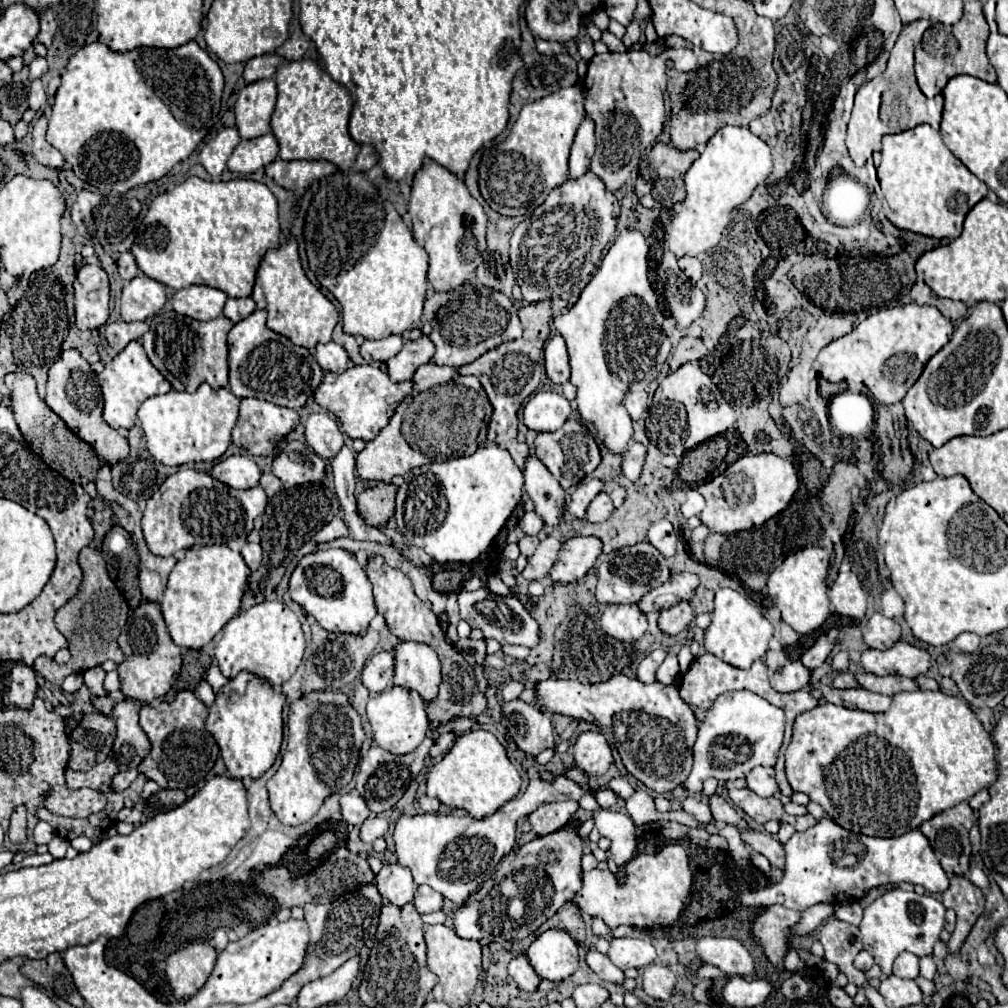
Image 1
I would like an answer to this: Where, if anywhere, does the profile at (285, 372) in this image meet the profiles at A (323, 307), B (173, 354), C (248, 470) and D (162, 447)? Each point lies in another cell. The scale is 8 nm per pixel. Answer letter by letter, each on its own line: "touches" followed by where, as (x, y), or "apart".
A: touches (274, 330)
B: touches (227, 355)
C: apart
D: touches (234, 394)

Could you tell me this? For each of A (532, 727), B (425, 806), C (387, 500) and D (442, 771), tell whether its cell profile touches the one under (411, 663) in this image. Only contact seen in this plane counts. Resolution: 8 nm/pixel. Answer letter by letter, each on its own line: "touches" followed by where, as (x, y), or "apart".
A: apart
B: apart
C: apart
D: apart

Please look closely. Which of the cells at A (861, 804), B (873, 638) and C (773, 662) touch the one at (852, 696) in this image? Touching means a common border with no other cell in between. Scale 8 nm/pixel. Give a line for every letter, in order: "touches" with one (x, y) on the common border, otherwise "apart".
A: touches (861, 710)
B: apart
C: apart

